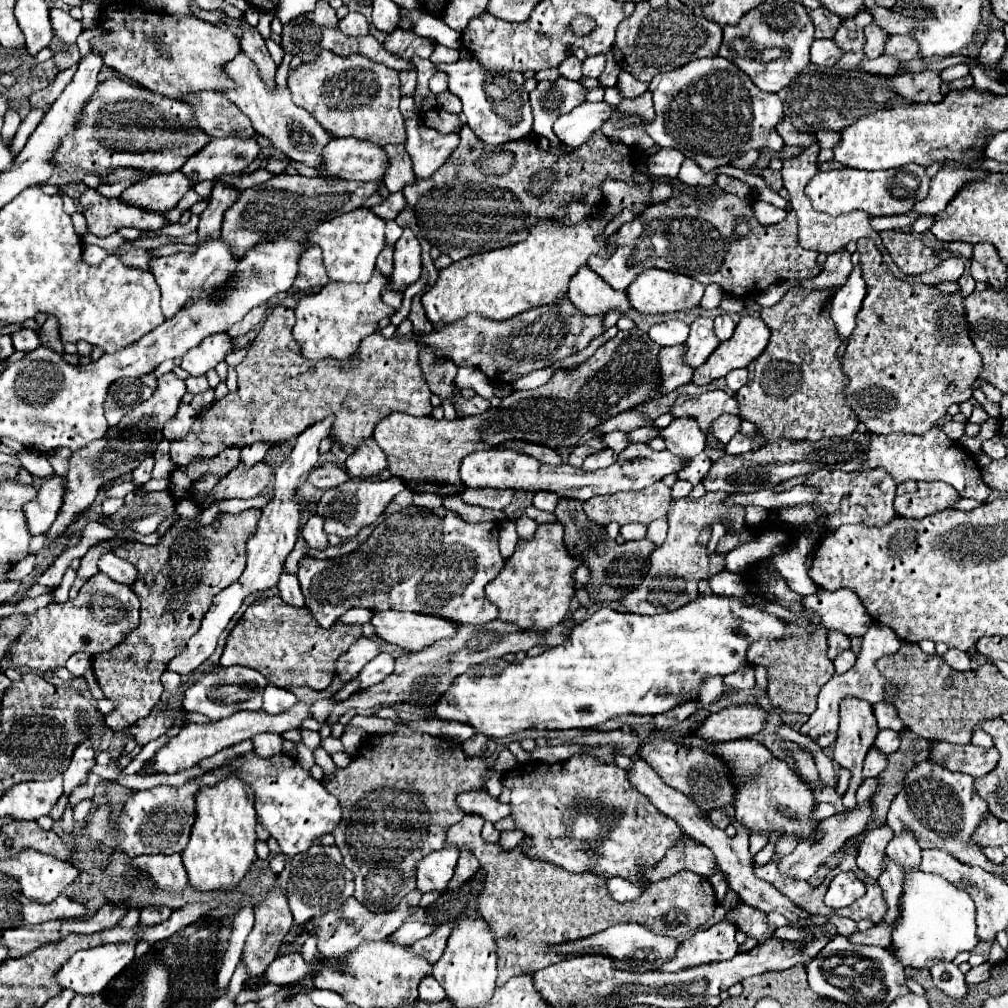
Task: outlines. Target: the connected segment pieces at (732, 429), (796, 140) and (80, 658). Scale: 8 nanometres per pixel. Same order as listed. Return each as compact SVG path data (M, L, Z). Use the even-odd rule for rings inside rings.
M722 415L718 419L714 419L714 423L710 425L706 435L712 435L718 443L728 445L728 441L734 437L734 433L738 433L740 427L740 417L736 415Z
M789 117L784 119L777 125L777 131L784 140L784 144L788 146L808 147L816 140L816 133L800 133L794 129Z
M76 653L76 655L72 655L72 657L68 659L68 663L66 663L66 669L68 669L70 673L78 675L78 677L82 677L84 671L86 671L88 667L90 667L90 659L88 659L84 653Z

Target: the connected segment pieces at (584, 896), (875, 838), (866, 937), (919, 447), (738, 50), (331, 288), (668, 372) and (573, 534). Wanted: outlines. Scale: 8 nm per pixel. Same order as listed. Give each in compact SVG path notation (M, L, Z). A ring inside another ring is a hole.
M466 815L446 831L444 847L456 845L460 851L466 847L486 871L484 889L478 897L478 911L488 921L496 939L496 985L504 985L514 975L532 975L538 969L567 959L554 954L552 947L590 937L618 923L642 923L644 927L650 927L650 931L656 931L656 935L684 941L714 915L718 905L708 879L692 871L678 871L670 879L648 883L640 899L634 899L632 903L616 903L606 891L606 881L598 875L568 873L548 861L526 857L520 847L504 851L500 844L486 843L481 837L484 823L478 815Z
M884 825L880 829L872 829L868 831L868 835L864 837L860 851L858 851L858 859L856 865L860 871L864 871L866 877L878 881L878 877L884 871L884 863L882 859L886 857L886 845L890 843L894 835L890 833L890 827Z
M896 923L892 925L876 925L874 929L868 931L854 931L852 935L846 935L846 939L852 939L854 945L876 945L876 947L886 947L890 943L890 931L894 929Z
M938 425L922 435L912 435L912 433L874 435L870 433L870 447L866 451L866 459L862 461L862 467L858 467L856 471L876 469L876 467L892 475L896 485L904 481L946 481L958 491L960 497L986 503L990 495L990 489L984 485L980 477L980 467L974 461L974 457L966 453L956 441L948 439Z
M764 1L748 15L744 15L738 25L724 27L724 41L718 55L740 67L758 89L778 93L810 63L812 41L814 25L806 15L804 5L792 1L784 5L776 1Z
M374 271L368 283L328 283L316 293L304 295L294 309L296 325L294 339L298 339L298 347L306 359L336 359L348 361L360 347L360 341L366 335L378 331L378 321L384 317L392 317L396 313L394 307L388 307L380 293L386 285L386 277Z
M682 345L660 349L660 383L658 393L668 395L676 387L692 381L692 371L682 359Z
M561 498L556 507L558 523L564 527L564 543L572 557L582 557L584 565L590 571L590 581L584 585L590 591L594 603L614 603L620 601L628 591L640 587L646 571L650 569L650 555L656 551L656 545L650 539L626 541L618 545L614 539L608 539L606 529L598 523L590 523L583 510L583 502L575 499Z

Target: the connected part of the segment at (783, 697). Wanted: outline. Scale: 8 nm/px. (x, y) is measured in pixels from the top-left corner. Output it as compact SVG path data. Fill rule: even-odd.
M810 619L816 633L808 633L804 627L798 627L796 623L790 623L792 637L784 641L756 641L750 645L748 659L766 667L768 671L768 697L772 707L786 711L786 713L802 713L812 715L816 707L816 697L822 689L822 685L832 677L834 665L826 655L826 629L814 619Z

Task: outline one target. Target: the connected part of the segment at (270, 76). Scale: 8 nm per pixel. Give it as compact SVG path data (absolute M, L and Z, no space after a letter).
M242 21L244 27L242 27L242 51L254 61L254 65L258 67L260 75L262 75L262 81L266 83L266 87L274 89L274 75L276 75L276 63L272 61L266 45L264 45L264 39L260 37L260 33L256 31L256 27L250 27L246 21Z

